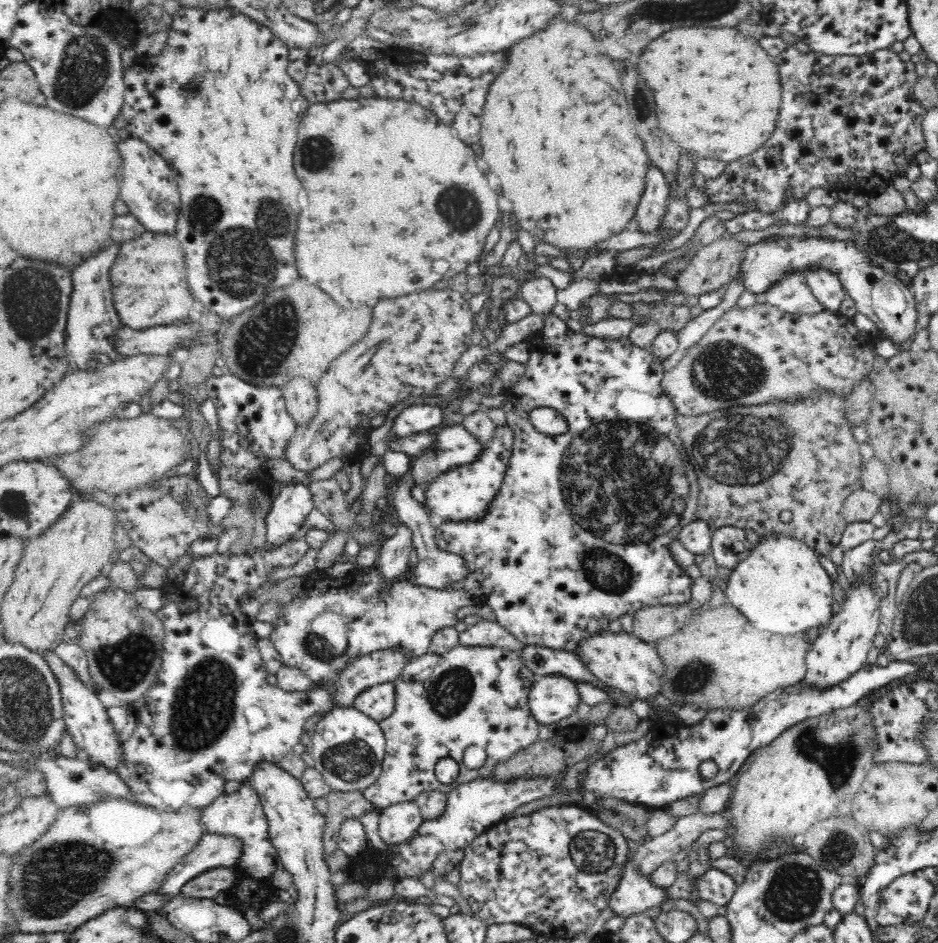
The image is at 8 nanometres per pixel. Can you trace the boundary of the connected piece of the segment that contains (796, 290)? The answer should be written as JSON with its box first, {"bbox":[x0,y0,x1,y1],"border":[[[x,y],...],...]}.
{"bbox":[763,270,826,315],"border":[[[788,270],[763,294],[768,304],[790,314],[813,315],[826,310],[798,270]]]}

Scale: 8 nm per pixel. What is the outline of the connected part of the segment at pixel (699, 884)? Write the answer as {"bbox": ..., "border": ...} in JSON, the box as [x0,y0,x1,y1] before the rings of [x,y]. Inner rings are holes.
{"bbox":[695,867,737,908],"border":[[[712,867],[695,880],[695,887],[700,900],[726,908],[736,892],[737,884],[730,875]]]}

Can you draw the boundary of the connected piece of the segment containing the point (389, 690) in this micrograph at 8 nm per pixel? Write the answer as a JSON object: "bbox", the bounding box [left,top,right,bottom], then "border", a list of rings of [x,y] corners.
{"bbox":[353,681,396,721],"border":[[[388,681],[363,690],[353,703],[354,707],[360,710],[360,713],[381,721],[394,712],[394,708],[396,708],[395,698],[395,683]]]}

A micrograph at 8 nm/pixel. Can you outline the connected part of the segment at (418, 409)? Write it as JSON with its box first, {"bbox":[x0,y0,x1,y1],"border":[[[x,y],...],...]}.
{"bbox":[390,404,446,437],"border":[[[410,404],[394,418],[390,434],[406,437],[417,433],[427,433],[441,428],[446,419],[440,405]]]}

